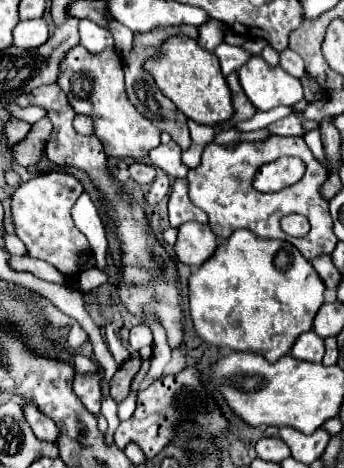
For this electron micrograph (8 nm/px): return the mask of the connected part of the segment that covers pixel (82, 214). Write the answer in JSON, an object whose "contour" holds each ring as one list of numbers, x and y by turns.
{"contour":[[81,194,79,196,77,204,73,206,71,216,75,220,75,226,87,236,97,262,96,266,100,269,105,269,107,265,106,231,103,228,103,222,99,218,99,212,97,212,95,204,89,198,89,194]]}

